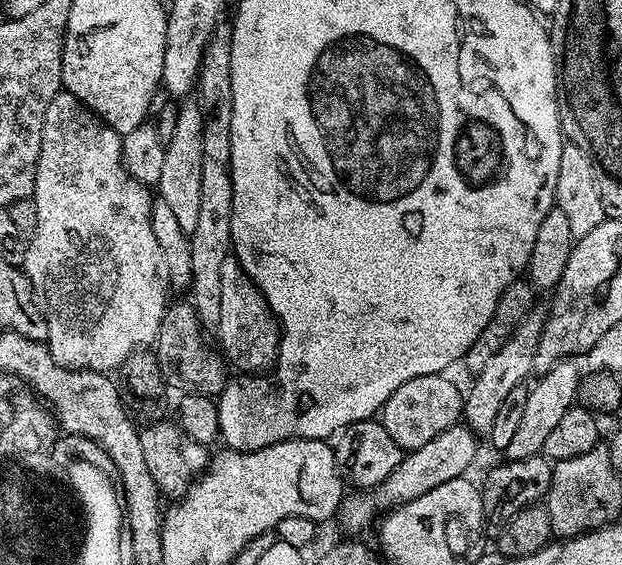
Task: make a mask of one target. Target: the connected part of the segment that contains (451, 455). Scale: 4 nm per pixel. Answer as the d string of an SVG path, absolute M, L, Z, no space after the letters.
M458 424L450 427L449 430L442 431L417 451L406 453L397 469L389 474L385 482L378 484L375 488L352 493L353 496L348 495L340 503L339 519L341 518L351 530L363 530L371 522L373 524L376 521L375 512L390 511L397 505L427 494L429 490L433 490L433 487L443 482L449 482L453 478L464 475L477 454L477 443L479 443L478 437L465 424Z

